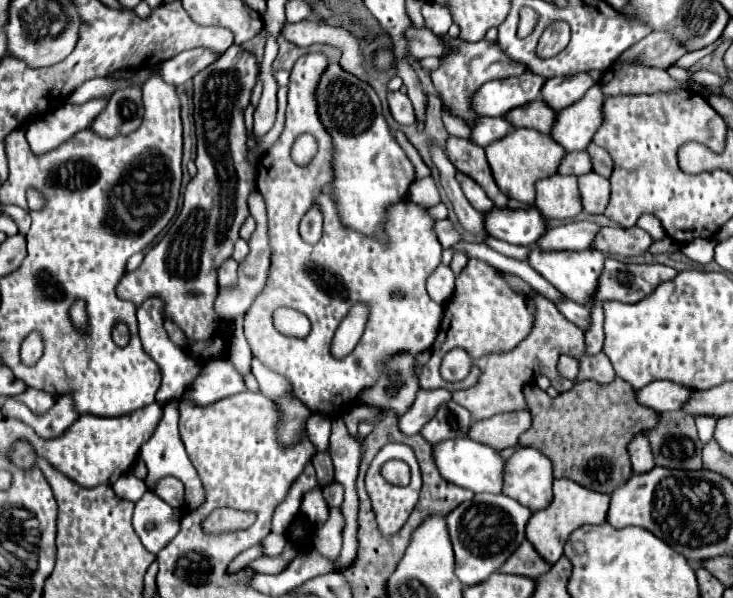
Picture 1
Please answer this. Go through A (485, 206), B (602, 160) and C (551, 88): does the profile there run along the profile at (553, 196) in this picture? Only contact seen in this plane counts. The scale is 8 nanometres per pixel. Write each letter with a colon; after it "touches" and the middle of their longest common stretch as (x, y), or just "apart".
A: apart
B: apart
C: apart

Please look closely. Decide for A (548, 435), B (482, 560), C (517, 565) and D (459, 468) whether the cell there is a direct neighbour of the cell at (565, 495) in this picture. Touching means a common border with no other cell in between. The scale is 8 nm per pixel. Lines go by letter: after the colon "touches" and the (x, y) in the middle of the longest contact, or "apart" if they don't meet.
A: touches (583, 485)
B: touches (527, 526)
C: touches (538, 552)
D: apart

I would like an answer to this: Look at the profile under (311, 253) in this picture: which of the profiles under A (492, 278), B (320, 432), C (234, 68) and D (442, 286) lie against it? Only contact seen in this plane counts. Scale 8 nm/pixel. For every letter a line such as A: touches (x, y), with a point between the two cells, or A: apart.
A: touches (438, 327)
B: touches (322, 414)
C: touches (256, 175)
D: touches (428, 292)

